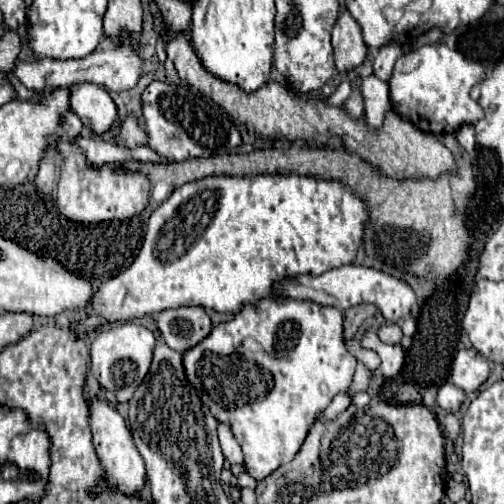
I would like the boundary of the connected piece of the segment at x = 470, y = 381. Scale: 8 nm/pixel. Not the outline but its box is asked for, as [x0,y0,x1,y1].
[450,348,490,396]

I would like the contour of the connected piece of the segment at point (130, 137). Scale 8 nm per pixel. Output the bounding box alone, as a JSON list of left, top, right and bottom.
[114,114,148,148]

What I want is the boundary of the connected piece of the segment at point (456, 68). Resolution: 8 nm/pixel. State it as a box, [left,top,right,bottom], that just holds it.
[388,42,484,134]

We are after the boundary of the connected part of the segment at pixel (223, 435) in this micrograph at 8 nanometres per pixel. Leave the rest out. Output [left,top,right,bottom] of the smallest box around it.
[218,422,242,464]

